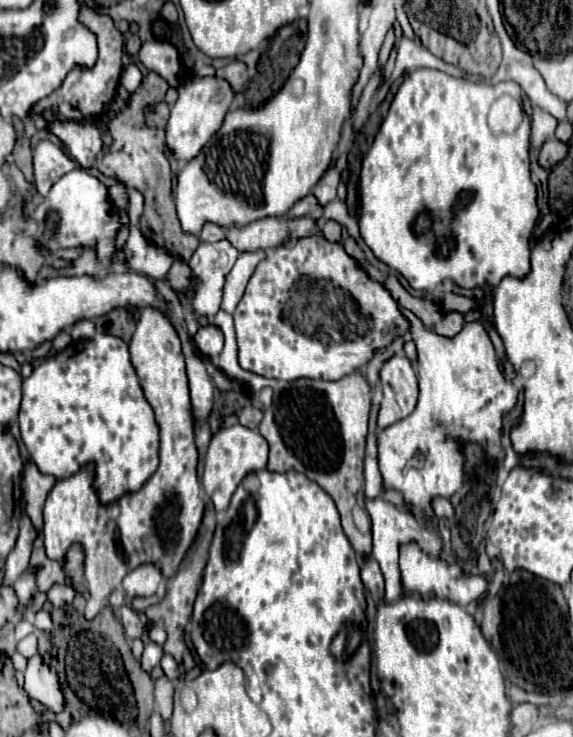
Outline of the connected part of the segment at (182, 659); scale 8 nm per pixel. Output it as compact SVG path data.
M207 501L207 509L205 509L205 517L203 517L201 529L199 529L199 533L197 533L191 549L187 551L185 559L181 561L181 567L179 567L177 575L167 581L167 593L165 593L161 605L153 605L153 607L149 607L145 611L147 621L151 621L151 623L163 621L163 627L167 627L165 631L169 635L167 643L163 645L163 651L171 653L177 659L179 667L183 667L187 671L195 667L195 661L193 661L191 651L185 645L185 627L189 623L189 617L191 617L191 611L193 611L193 601L195 601L199 585L201 585L201 577L203 577L203 569L205 569L205 563L207 563L209 545L211 545L211 537L213 537L213 529L215 529L215 511L213 511L213 505L209 505L209 501Z

